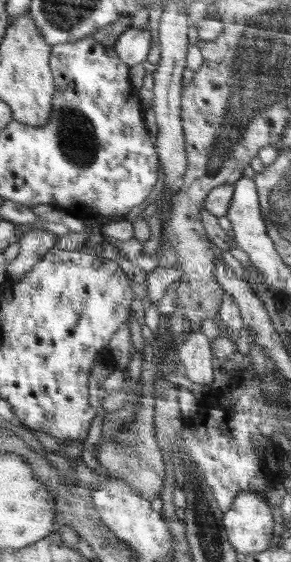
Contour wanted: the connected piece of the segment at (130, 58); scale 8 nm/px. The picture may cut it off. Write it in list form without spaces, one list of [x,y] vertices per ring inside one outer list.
[[[149,23],[143,28],[130,26],[115,42],[115,53],[119,54],[119,58],[127,65],[135,66],[147,58],[152,43],[151,32],[147,28]]]

